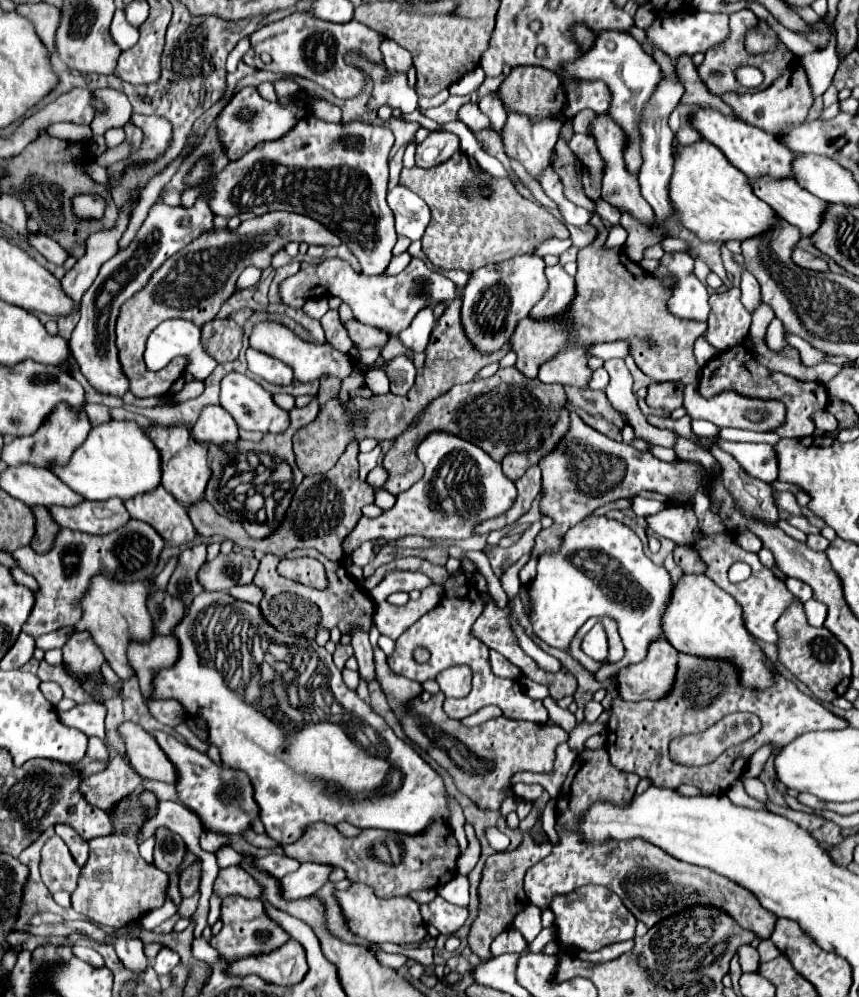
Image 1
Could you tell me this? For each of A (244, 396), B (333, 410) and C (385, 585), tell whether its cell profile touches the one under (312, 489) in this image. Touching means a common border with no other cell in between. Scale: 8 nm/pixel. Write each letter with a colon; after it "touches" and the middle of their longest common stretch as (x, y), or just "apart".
A: apart
B: touches (326, 470)
C: apart

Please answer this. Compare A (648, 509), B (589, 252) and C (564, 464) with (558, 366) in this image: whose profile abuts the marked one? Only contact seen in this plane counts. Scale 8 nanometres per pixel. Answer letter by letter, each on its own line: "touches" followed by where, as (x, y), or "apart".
A: apart
B: touches (560, 352)
C: apart

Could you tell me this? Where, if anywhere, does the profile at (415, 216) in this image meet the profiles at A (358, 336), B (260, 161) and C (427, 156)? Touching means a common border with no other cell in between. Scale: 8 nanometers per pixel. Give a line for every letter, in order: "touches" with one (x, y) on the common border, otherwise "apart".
A: apart
B: touches (392, 213)
C: apart

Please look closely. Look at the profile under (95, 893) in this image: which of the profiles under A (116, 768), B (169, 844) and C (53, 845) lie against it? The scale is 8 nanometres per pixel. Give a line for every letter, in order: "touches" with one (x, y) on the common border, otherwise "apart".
A: touches (121, 799)
B: touches (164, 871)
C: touches (78, 880)

